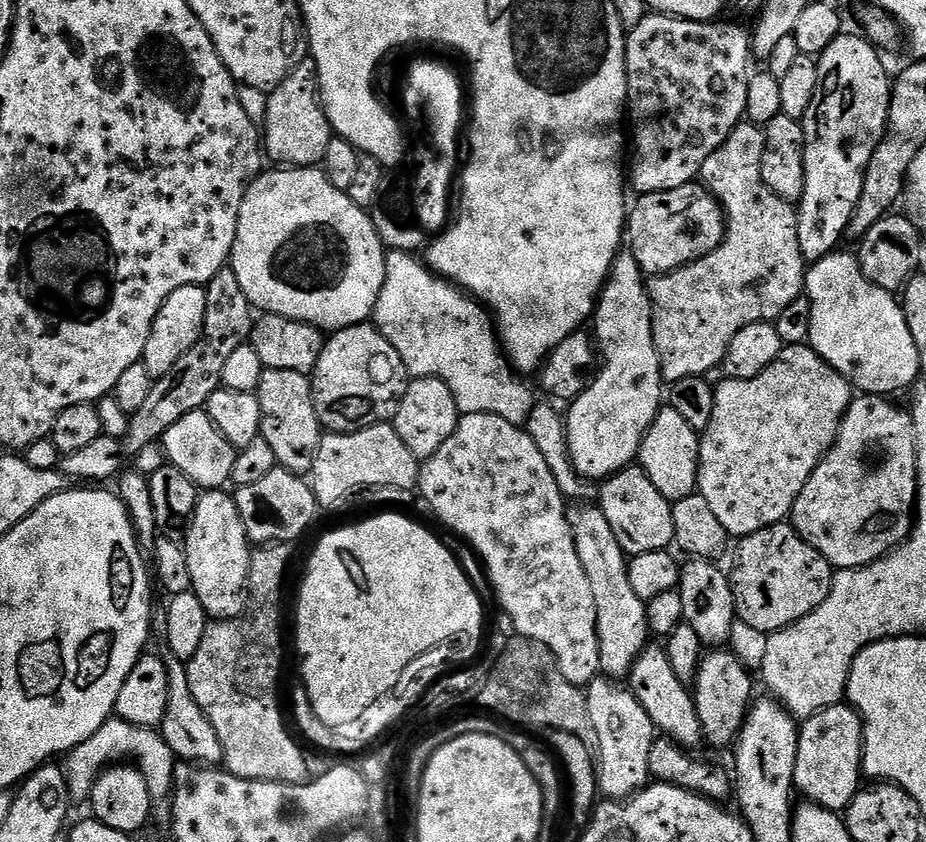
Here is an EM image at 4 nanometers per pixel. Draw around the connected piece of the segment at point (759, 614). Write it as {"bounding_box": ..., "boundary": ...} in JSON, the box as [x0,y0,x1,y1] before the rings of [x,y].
{"bounding_box":[730,523,834,634],"boundary":[[[791,523],[772,524],[769,528],[763,528],[749,536],[741,536],[737,544],[740,545],[737,546],[736,553],[735,548],[731,553],[733,556],[730,579],[736,614],[742,622],[754,626],[756,630],[771,634],[788,628],[794,622],[798,622],[798,618],[806,618],[806,614],[810,614],[818,606],[822,606],[822,602],[826,602],[834,569],[826,557],[818,554],[814,546],[810,546],[792,529]]]}

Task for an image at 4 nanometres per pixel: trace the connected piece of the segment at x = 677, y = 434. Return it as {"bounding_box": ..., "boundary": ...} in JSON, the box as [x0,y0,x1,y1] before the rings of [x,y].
{"bounding_box":[638,406,701,502],"boundary":[[[667,406],[661,407],[650,430],[646,430],[640,444],[638,464],[644,469],[650,482],[654,482],[654,487],[662,493],[662,498],[675,502],[697,491],[700,437],[701,433],[696,432],[694,426],[689,426],[675,410]]]}

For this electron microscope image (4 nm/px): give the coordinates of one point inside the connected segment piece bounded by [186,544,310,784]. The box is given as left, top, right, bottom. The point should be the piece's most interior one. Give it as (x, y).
(233, 677)

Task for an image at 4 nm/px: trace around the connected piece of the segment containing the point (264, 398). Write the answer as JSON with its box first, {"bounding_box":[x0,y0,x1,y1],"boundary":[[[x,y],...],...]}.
{"bounding_box":[255,368,322,477],"boundary":[[[265,368],[260,387],[255,391],[258,402],[262,406],[262,426],[260,436],[274,449],[274,458],[277,465],[290,470],[295,476],[307,477],[314,466],[314,458],[318,454],[318,446],[322,429],[320,419],[314,410],[314,398],[312,397],[312,382],[305,373],[298,370],[274,370]]]}

